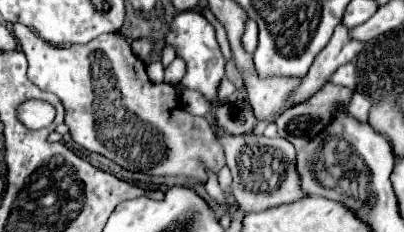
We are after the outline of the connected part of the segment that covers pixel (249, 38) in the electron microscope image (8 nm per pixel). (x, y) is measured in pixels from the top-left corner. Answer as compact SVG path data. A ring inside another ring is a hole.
M248 19L246 33L244 33L244 49L248 49L250 53L254 53L256 45L258 45L258 25L256 25L256 21Z

